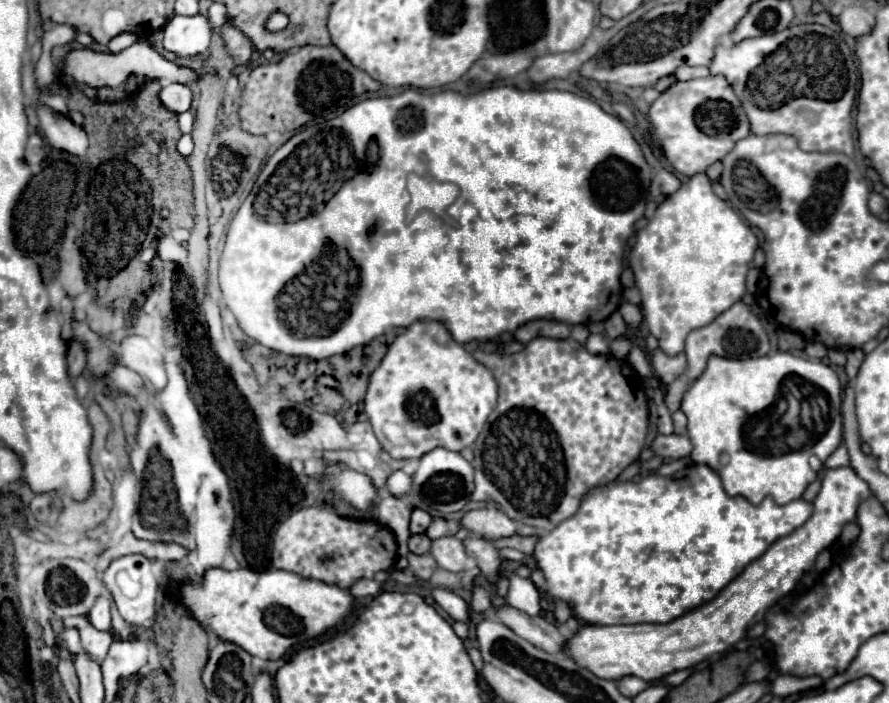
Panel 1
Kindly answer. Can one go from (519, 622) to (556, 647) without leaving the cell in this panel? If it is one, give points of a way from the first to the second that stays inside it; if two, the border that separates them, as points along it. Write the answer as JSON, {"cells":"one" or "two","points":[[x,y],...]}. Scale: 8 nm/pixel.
{"cells":"one","points":[[536,635]]}

